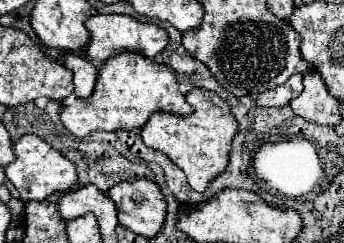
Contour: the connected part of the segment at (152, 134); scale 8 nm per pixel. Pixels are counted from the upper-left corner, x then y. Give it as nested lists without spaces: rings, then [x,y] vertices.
[[[192,90],[186,96],[188,104],[194,106],[194,114],[178,118],[176,114],[156,114],[142,128],[142,140],[146,146],[166,154],[178,168],[184,170],[188,184],[196,192],[204,192],[206,186],[220,176],[228,166],[232,138],[238,132],[238,122],[230,112],[230,106],[210,90]]]

